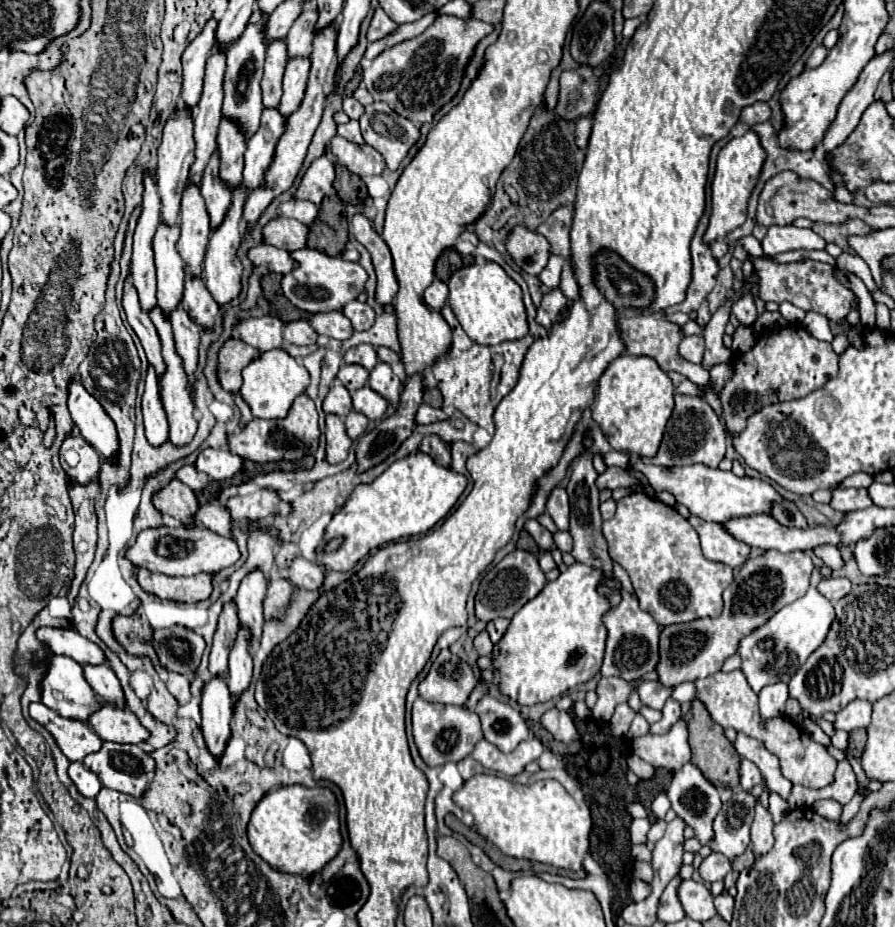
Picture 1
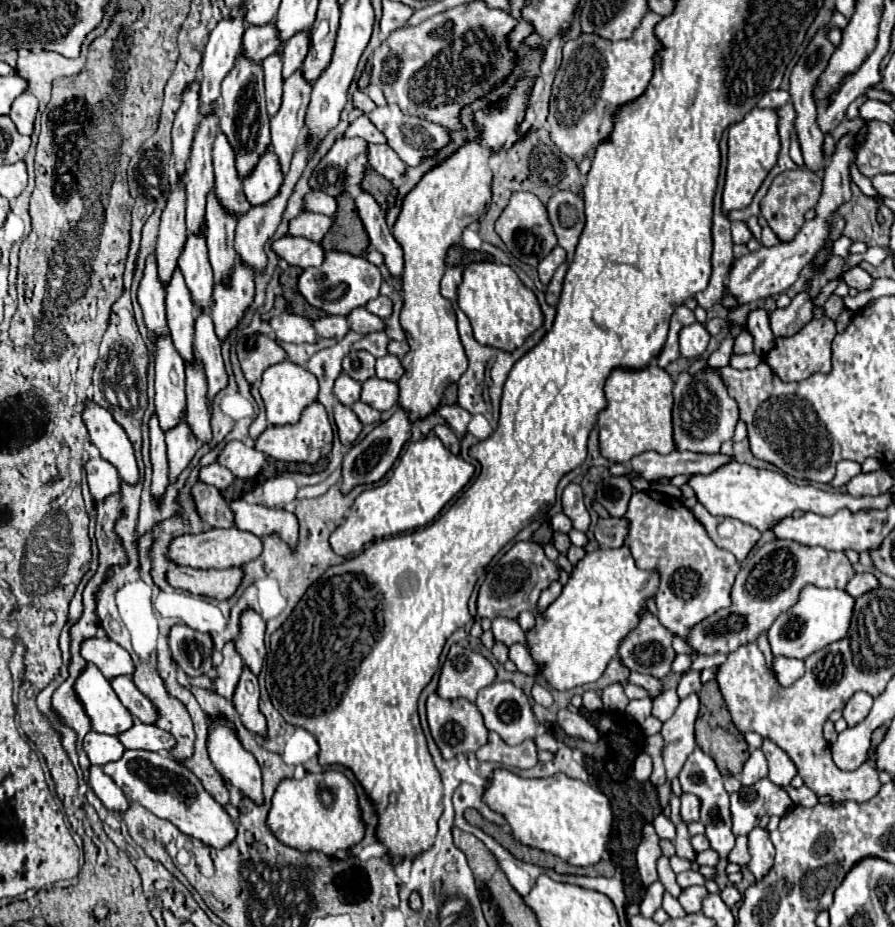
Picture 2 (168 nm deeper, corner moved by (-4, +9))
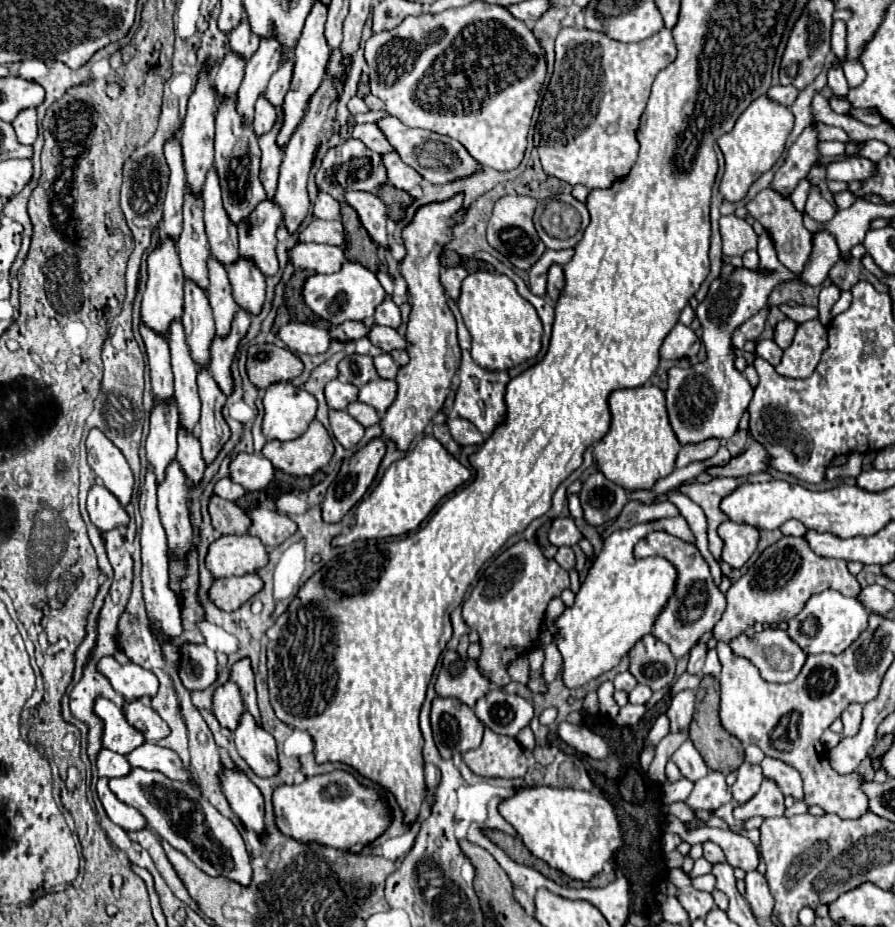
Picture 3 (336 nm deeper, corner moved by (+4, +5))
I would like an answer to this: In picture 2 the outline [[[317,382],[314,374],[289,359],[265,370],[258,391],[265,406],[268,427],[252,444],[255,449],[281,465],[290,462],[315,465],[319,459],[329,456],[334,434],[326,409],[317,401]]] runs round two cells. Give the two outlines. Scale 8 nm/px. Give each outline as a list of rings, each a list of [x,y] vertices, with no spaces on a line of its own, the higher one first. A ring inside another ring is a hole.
[[[289,359],[267,368],[262,375],[262,382],[258,391],[261,394],[261,399],[263,399],[268,425],[297,424],[305,408],[317,401],[319,394],[319,384],[317,382],[318,380],[314,374],[306,370],[305,367],[297,366]]]
[[[318,401],[309,404],[302,412],[301,419],[297,424],[285,426],[268,425],[267,429],[260,434],[252,446],[263,452],[266,457],[274,458],[279,464],[283,465],[290,462],[307,463],[315,465],[319,459],[328,457],[333,448],[333,429],[329,423],[327,411],[323,404]]]

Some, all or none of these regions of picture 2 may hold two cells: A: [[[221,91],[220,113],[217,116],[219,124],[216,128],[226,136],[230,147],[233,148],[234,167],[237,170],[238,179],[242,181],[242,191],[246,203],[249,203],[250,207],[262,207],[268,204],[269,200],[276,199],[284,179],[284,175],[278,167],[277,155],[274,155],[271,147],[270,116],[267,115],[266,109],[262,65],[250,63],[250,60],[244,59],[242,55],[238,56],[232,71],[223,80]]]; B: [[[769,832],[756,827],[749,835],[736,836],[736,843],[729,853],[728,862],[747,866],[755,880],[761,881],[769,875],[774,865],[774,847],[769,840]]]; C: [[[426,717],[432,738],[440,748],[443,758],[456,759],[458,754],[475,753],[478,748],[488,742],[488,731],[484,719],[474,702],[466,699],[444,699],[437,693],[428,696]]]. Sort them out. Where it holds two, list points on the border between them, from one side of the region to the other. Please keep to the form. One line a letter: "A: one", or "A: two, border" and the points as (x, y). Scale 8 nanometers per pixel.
A: two, border (270, 145), (256, 163), (252, 173), (242, 181)
B: two, border (748, 835), (747, 847), (750, 859), (747, 865)
C: one

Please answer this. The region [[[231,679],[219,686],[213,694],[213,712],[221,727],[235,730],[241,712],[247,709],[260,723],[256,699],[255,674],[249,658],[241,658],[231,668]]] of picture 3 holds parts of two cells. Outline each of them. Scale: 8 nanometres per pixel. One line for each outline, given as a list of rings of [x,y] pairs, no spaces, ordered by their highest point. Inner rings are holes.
[[[249,658],[237,660],[237,663],[233,664],[230,674],[231,680],[237,684],[237,687],[239,687],[239,691],[241,692],[244,709],[251,712],[251,715],[257,719],[257,723],[260,723],[260,710],[258,710],[255,692],[255,674]]]
[[[230,679],[214,692],[212,714],[217,717],[221,727],[229,728],[229,731],[235,730],[244,709],[239,687]]]

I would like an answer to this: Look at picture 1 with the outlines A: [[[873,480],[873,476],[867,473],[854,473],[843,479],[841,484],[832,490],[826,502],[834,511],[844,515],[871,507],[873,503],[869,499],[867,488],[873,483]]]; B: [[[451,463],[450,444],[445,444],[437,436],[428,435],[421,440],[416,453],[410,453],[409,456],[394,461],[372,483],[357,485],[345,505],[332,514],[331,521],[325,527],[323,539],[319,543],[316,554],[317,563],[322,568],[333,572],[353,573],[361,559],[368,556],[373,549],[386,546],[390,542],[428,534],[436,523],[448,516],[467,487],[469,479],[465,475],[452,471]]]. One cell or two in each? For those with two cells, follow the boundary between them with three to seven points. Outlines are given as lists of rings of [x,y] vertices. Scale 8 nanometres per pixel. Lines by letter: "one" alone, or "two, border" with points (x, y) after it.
A: two, border (838, 486), (842, 488), (866, 488)
B: two, border (418, 451), (421, 450), (438, 464), (449, 468)

